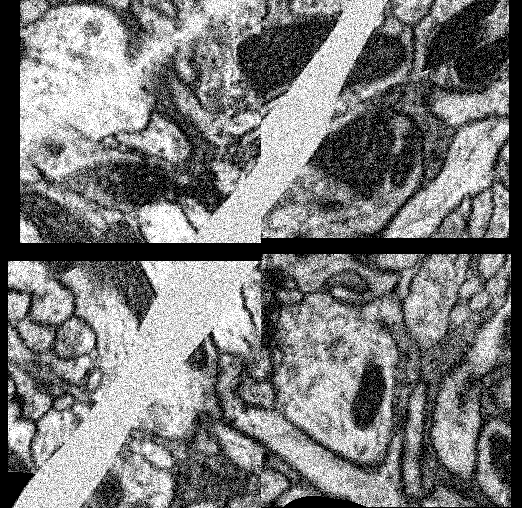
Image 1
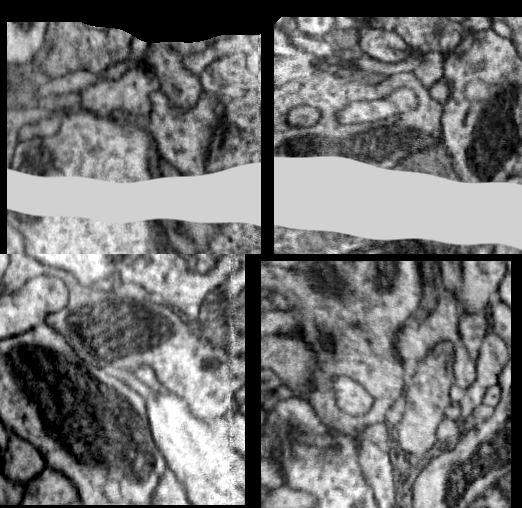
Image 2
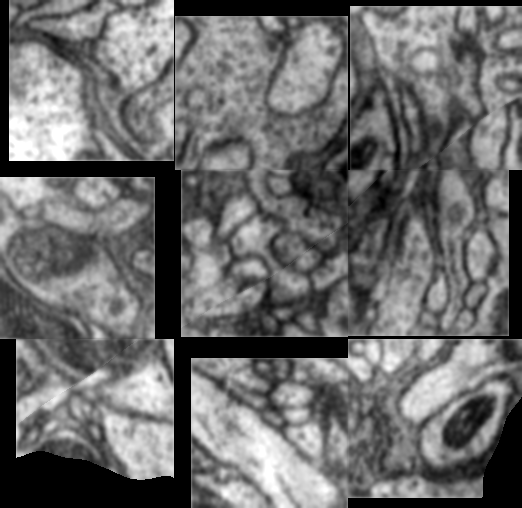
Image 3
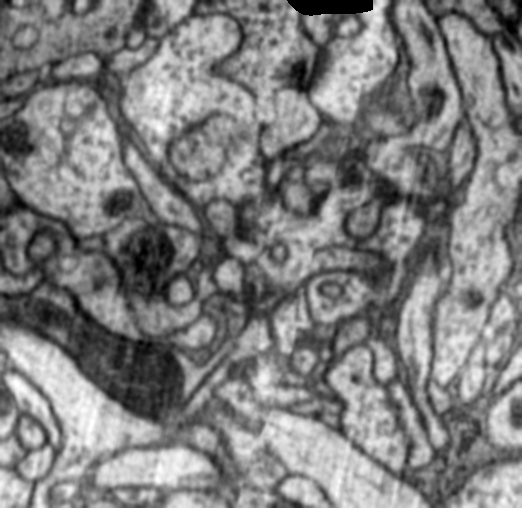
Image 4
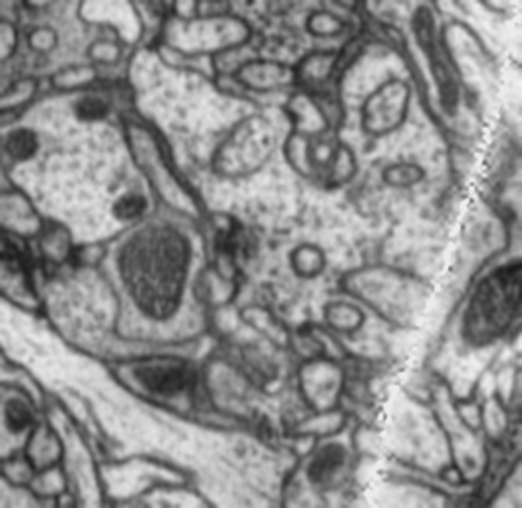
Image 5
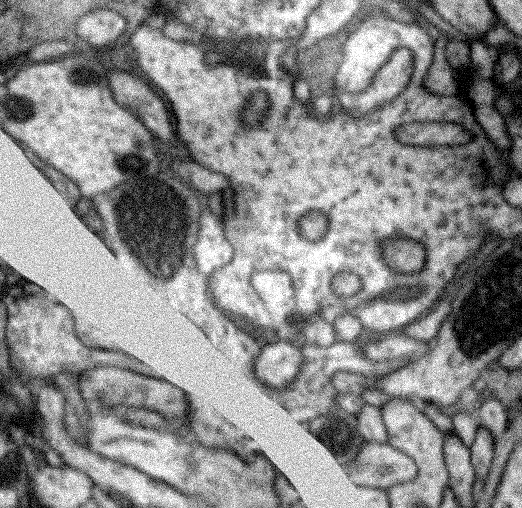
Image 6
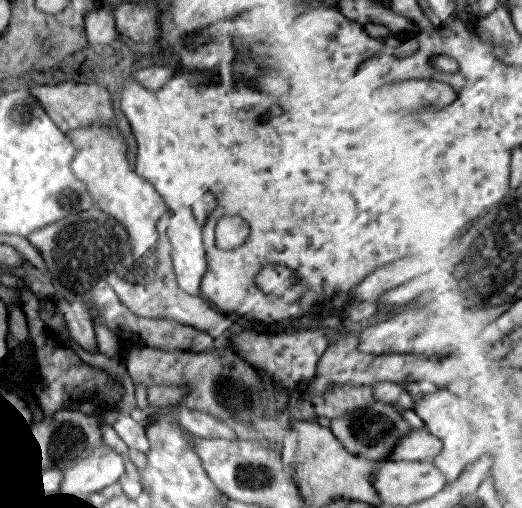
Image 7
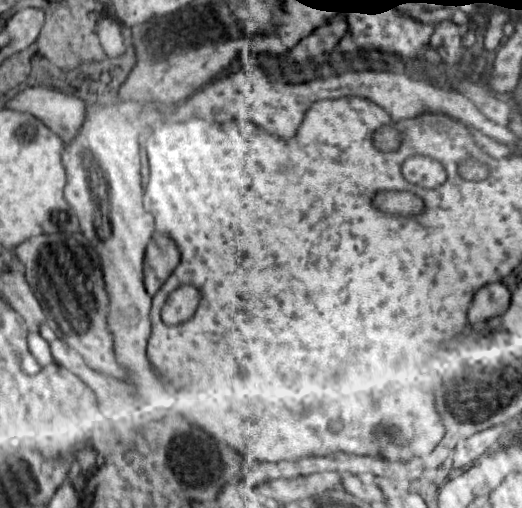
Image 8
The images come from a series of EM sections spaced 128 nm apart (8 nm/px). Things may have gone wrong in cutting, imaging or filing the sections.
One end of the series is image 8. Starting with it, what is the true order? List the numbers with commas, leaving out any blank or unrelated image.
8, 7, 6, 5, 4, 3, 2, 1

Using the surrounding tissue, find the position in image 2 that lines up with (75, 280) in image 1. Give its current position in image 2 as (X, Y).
(54, 421)

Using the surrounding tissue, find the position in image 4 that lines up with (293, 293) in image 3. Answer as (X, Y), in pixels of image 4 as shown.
(334, 302)

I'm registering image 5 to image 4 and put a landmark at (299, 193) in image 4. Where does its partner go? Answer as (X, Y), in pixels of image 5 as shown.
(318, 195)

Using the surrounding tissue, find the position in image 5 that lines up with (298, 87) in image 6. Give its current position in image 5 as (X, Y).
(298, 116)

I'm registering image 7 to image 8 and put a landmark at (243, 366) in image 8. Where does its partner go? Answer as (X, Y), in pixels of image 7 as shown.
(294, 291)

